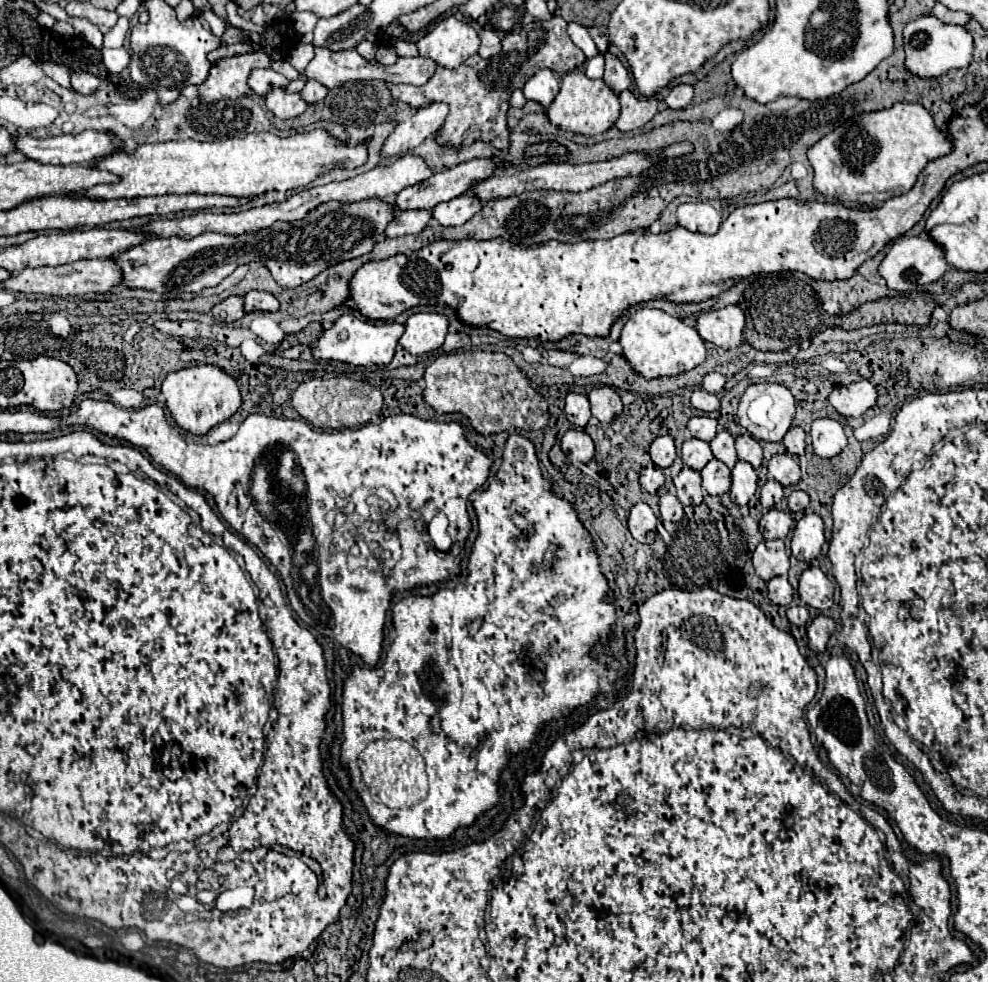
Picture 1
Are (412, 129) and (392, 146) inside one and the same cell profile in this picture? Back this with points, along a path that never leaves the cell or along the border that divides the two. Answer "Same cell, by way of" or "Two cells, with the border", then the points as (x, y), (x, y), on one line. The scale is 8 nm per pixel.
Same cell, by way of (402, 139)

